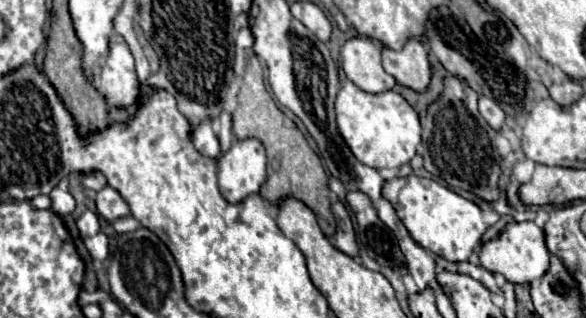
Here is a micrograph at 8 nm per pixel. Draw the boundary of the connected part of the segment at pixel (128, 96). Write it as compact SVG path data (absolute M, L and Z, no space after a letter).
M114 35L110 41L110 53L100 71L100 93L110 107L128 109L140 95L140 81L134 69L134 57L128 51L122 37Z

